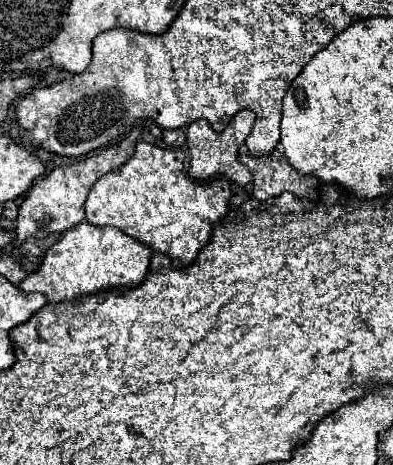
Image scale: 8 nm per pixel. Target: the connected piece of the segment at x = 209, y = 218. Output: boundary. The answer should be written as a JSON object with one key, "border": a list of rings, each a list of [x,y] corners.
{"border":[[[139,142],[135,148],[135,154],[123,166],[101,176],[91,188],[85,202],[87,222],[95,226],[115,226],[123,230],[127,236],[137,238],[153,251],[159,250],[167,254],[174,268],[191,264],[199,254],[199,250],[205,246],[205,238],[209,238],[213,224],[227,214],[231,184],[227,178],[215,178],[215,180],[189,178],[183,170],[183,160],[185,160],[185,154],[181,150],[169,150],[169,148],[165,150],[147,142]]]}

